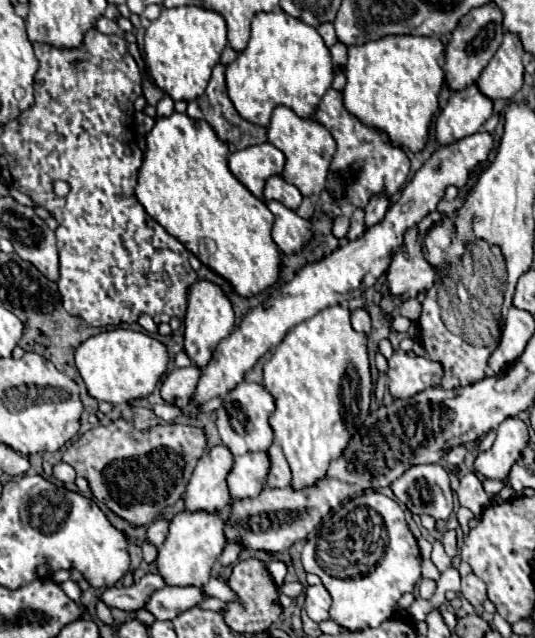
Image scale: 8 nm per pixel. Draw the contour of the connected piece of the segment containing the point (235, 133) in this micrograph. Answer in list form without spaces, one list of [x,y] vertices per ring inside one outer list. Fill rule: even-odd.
[[[217,64],[213,68],[213,74],[211,74],[211,80],[207,84],[207,90],[203,94],[203,98],[197,100],[197,112],[189,112],[187,114],[191,118],[199,118],[199,120],[205,120],[217,134],[217,138],[225,140],[229,152],[237,152],[237,150],[243,150],[243,148],[249,148],[249,146],[257,146],[257,144],[263,144],[267,142],[267,130],[261,128],[261,126],[255,126],[251,122],[245,122],[239,112],[235,110],[235,106],[231,104],[231,100],[227,98],[227,88],[225,88],[225,66],[223,64]]]

